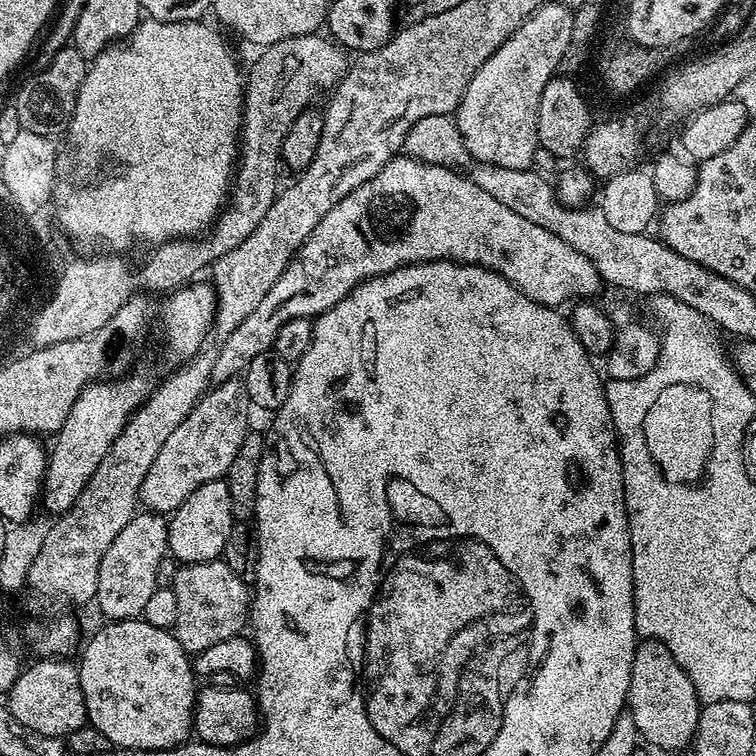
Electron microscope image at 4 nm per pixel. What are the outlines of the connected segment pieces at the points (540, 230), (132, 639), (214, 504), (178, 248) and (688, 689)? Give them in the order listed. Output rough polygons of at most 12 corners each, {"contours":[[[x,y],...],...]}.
{"contours":[[[401,154],[346,194],[215,351],[213,381],[364,280],[454,260],[547,308],[586,254]],[[114,620],[83,645],[88,724],[177,748],[198,677],[167,628]],[[227,479],[202,482],[168,520],[181,565],[221,559],[233,523]],[[324,34],[267,45],[246,72],[226,207],[202,238],[155,245],[149,293],[193,283],[276,197],[294,118],[350,67]],[[641,639],[626,712],[639,739],[689,747],[694,682],[660,640]]]}

